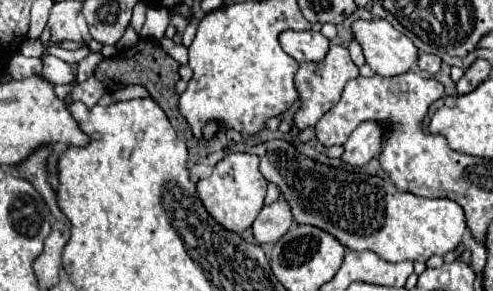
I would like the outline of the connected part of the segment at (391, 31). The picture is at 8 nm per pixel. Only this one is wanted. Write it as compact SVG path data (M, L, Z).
M385 19L355 21L353 37L359 41L365 61L381 77L401 75L417 65L419 51L413 41Z

